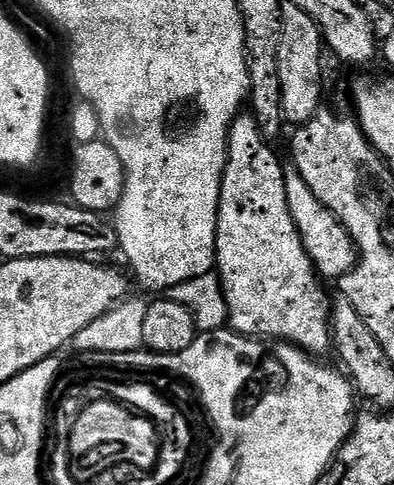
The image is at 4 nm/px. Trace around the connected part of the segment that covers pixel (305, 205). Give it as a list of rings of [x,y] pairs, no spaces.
[[[287,166],[284,171],[287,202],[290,204],[291,217],[299,229],[307,253],[310,254],[316,270],[323,278],[340,280],[355,269],[359,261],[359,250],[353,243],[352,236],[324,204],[310,191],[295,166]]]

